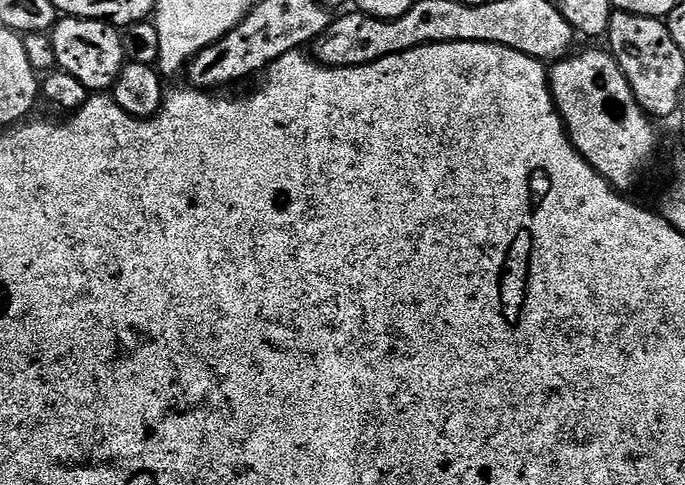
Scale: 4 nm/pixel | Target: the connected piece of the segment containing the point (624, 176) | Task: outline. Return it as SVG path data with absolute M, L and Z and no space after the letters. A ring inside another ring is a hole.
M596 48L590 49L589 52L577 51L555 61L550 68L552 101L560 111L564 129L568 131L572 145L580 151L582 158L590 162L592 169L607 184L617 190L625 190L624 188L635 186L640 171L647 166L648 159L656 148L656 132L652 129L653 121L648 113L642 110L642 106L634 98L634 90L630 90L630 82L626 74L622 74L615 56L611 51L603 51L599 52Z

